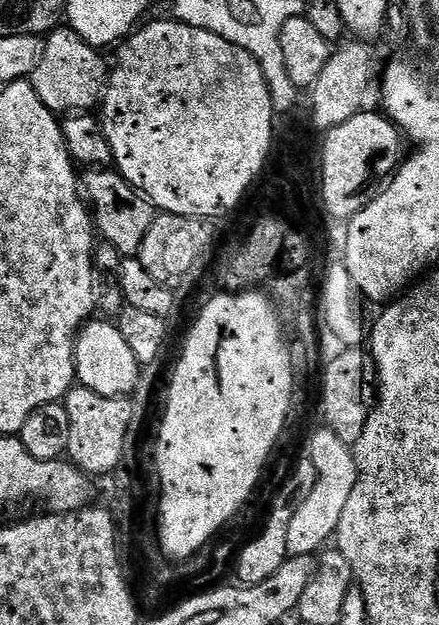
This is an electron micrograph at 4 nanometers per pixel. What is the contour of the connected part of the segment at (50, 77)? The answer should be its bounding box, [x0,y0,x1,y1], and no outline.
[30,27,110,115]

